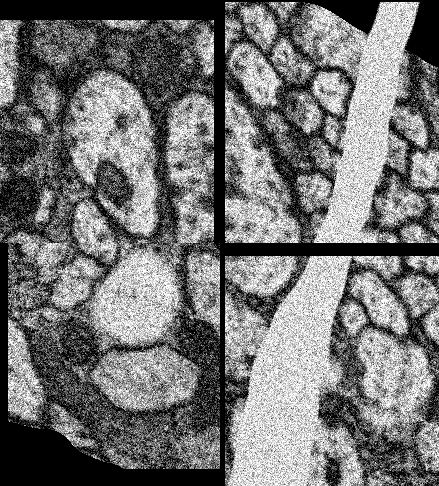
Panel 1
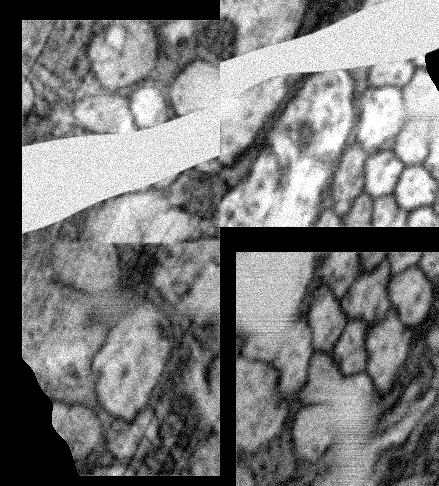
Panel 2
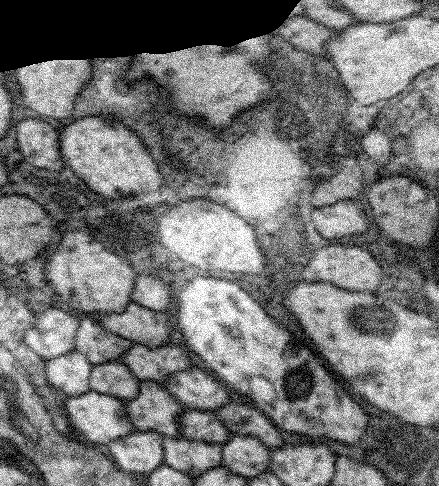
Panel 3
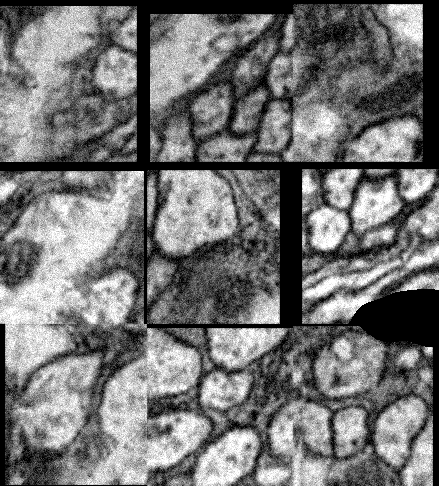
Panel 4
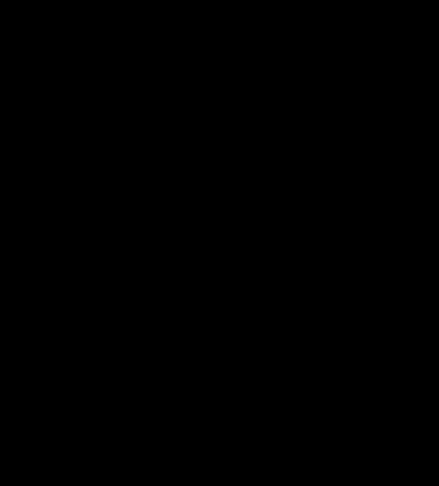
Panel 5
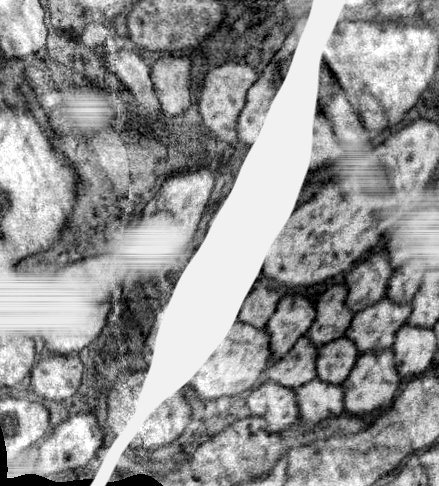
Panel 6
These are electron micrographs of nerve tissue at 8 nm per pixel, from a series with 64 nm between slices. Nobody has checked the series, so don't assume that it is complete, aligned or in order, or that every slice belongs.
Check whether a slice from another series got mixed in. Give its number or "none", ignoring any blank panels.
none

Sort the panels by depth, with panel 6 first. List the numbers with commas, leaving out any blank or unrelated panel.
6, 3, 4, 2, 1

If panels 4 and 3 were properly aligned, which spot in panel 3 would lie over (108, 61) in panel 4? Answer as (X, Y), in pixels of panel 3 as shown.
(56, 319)

